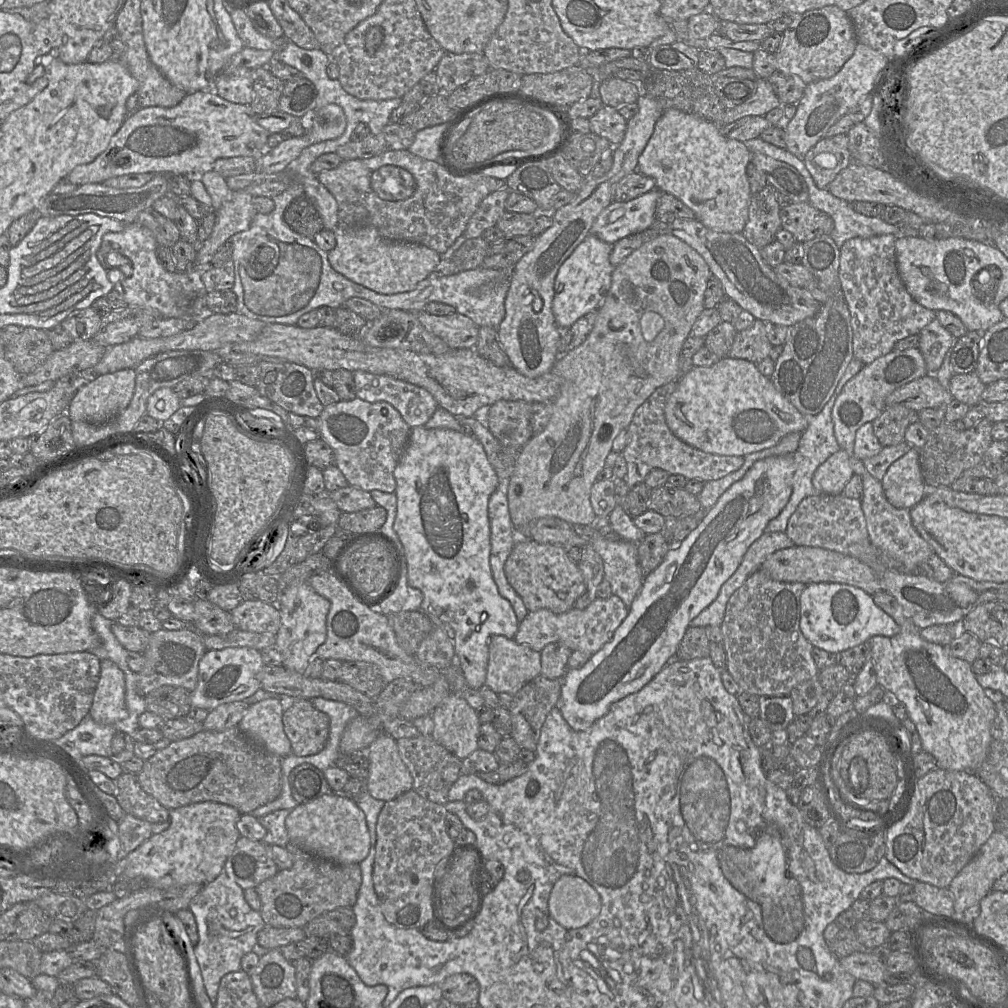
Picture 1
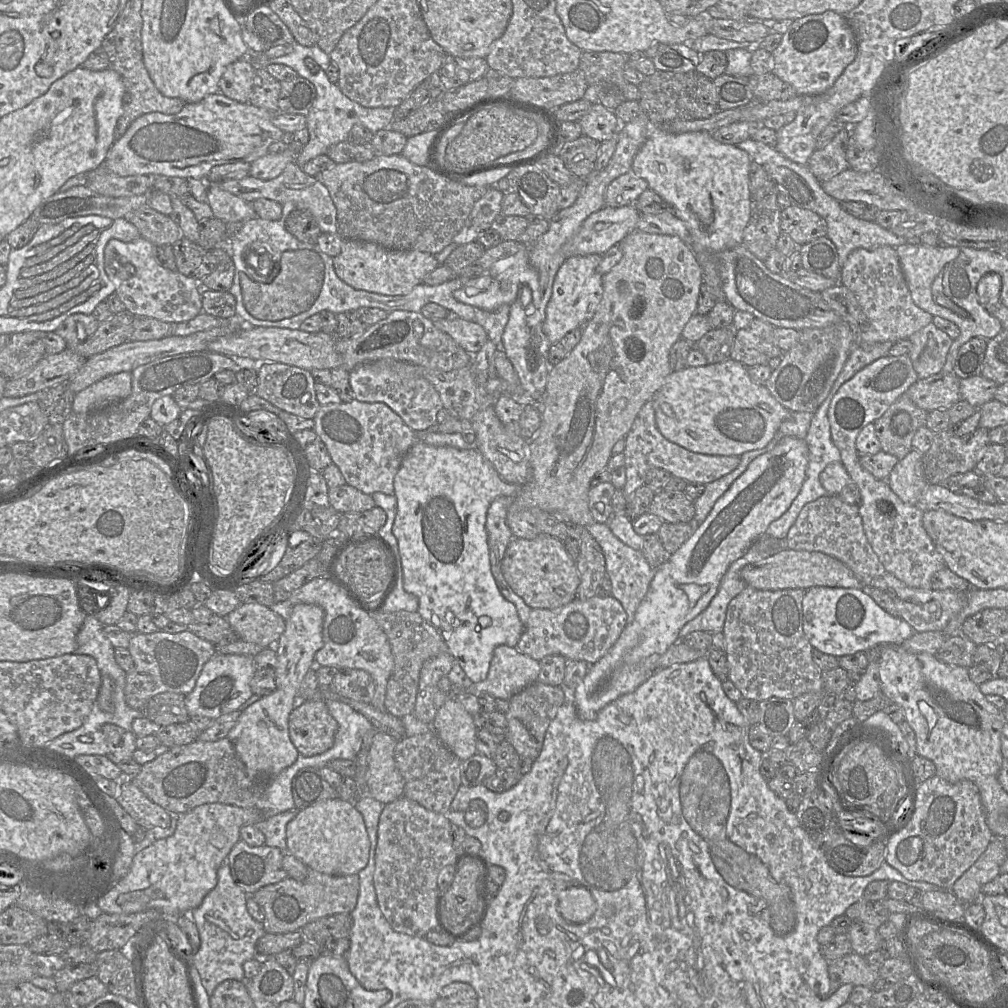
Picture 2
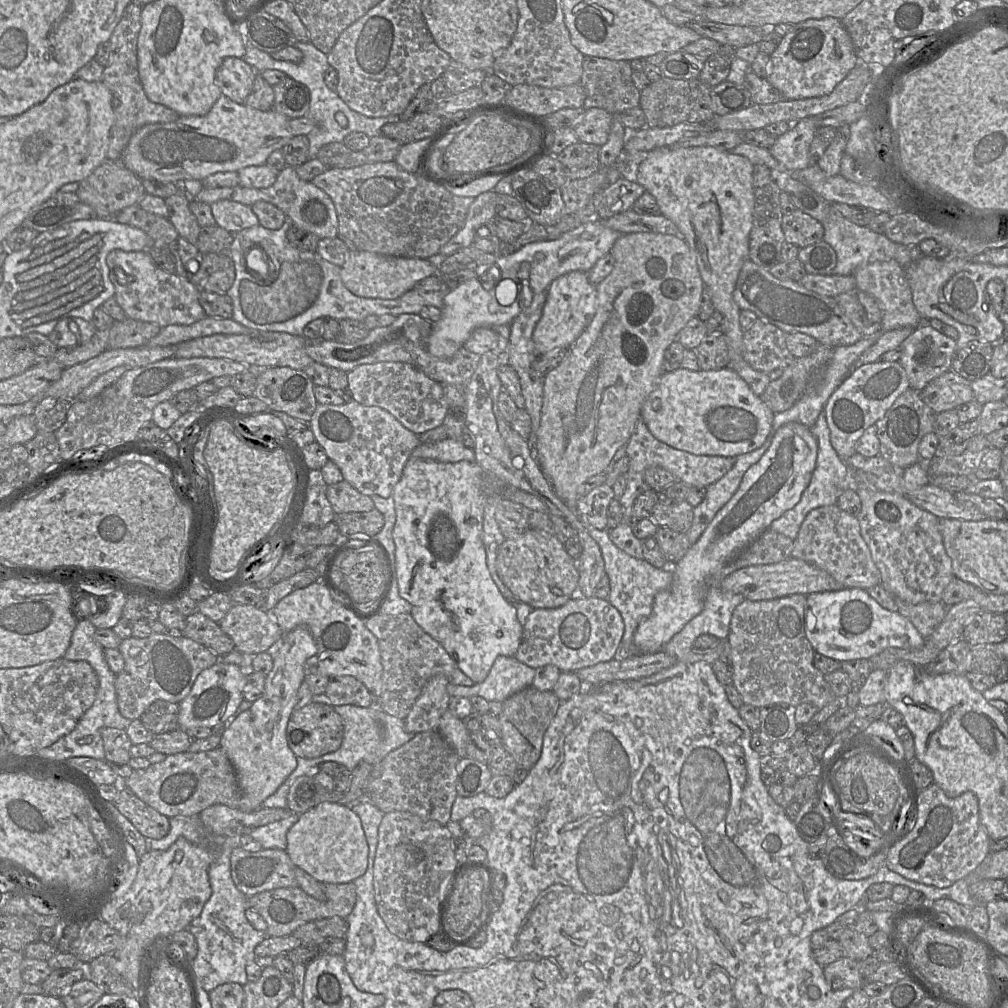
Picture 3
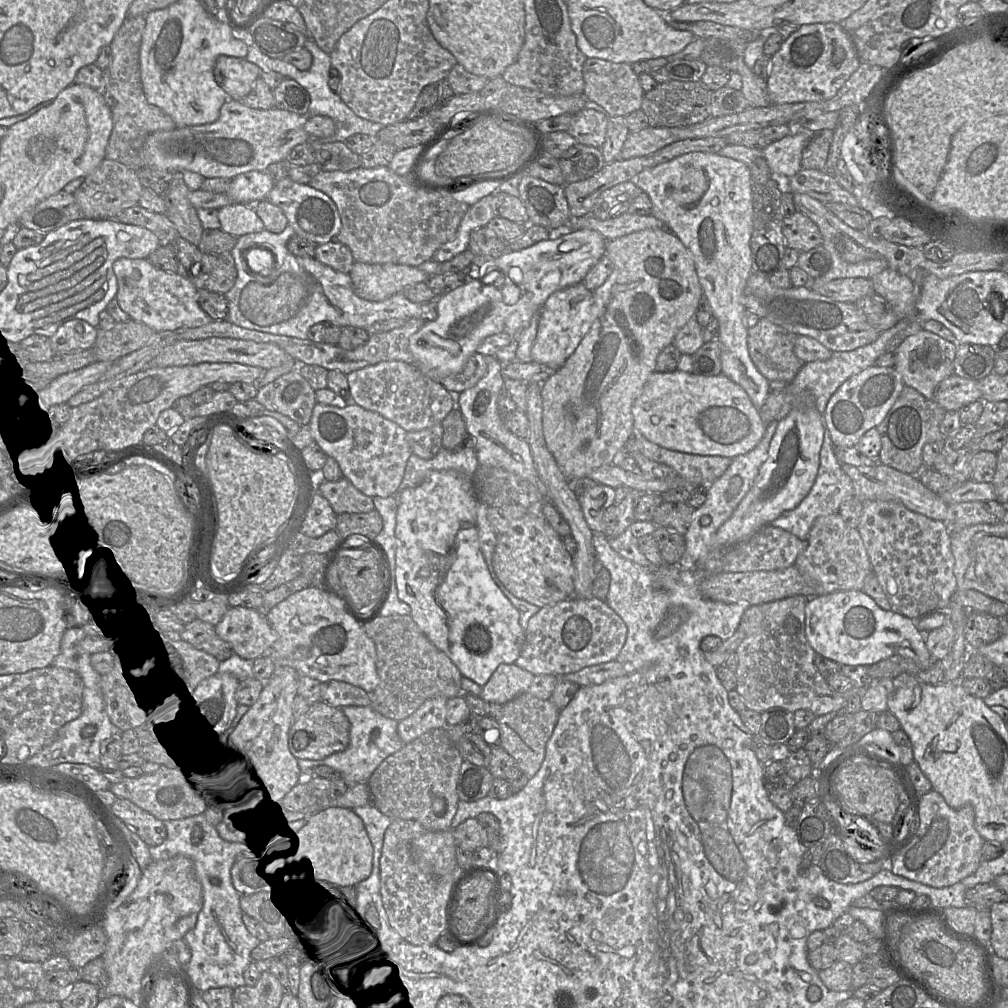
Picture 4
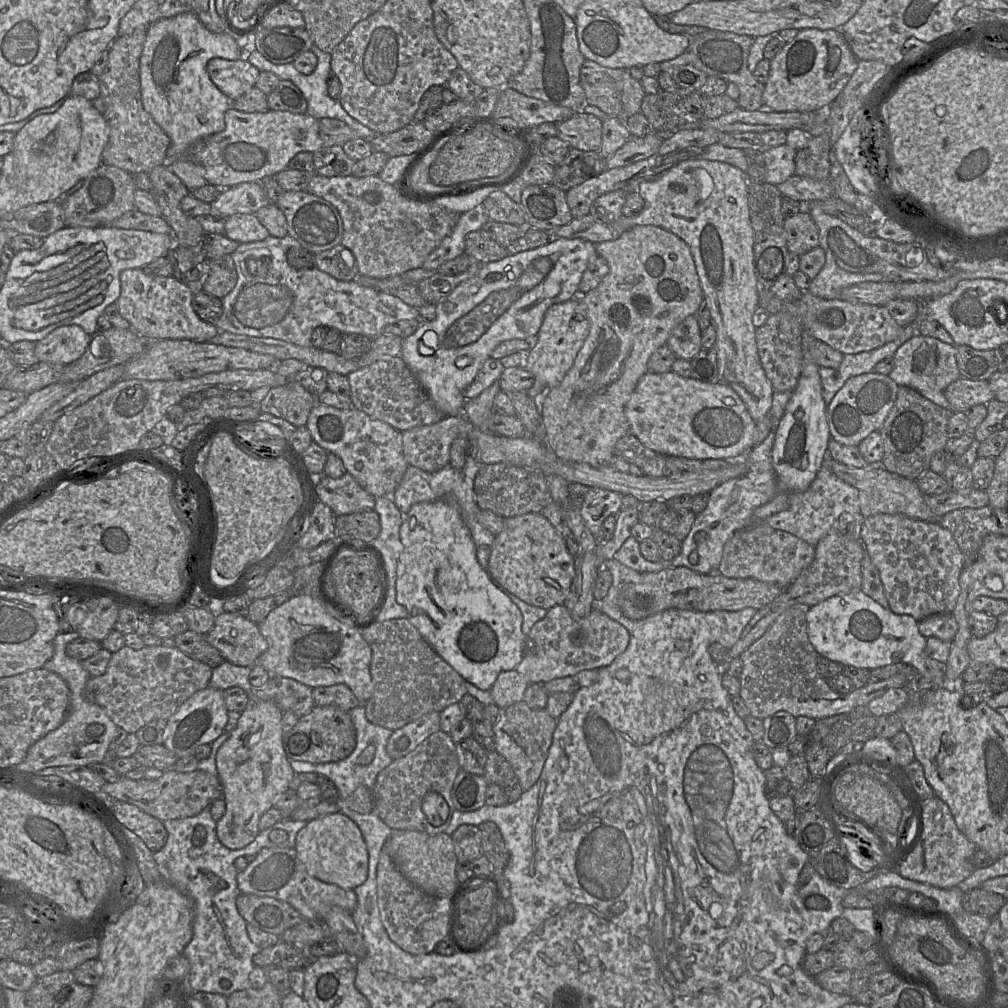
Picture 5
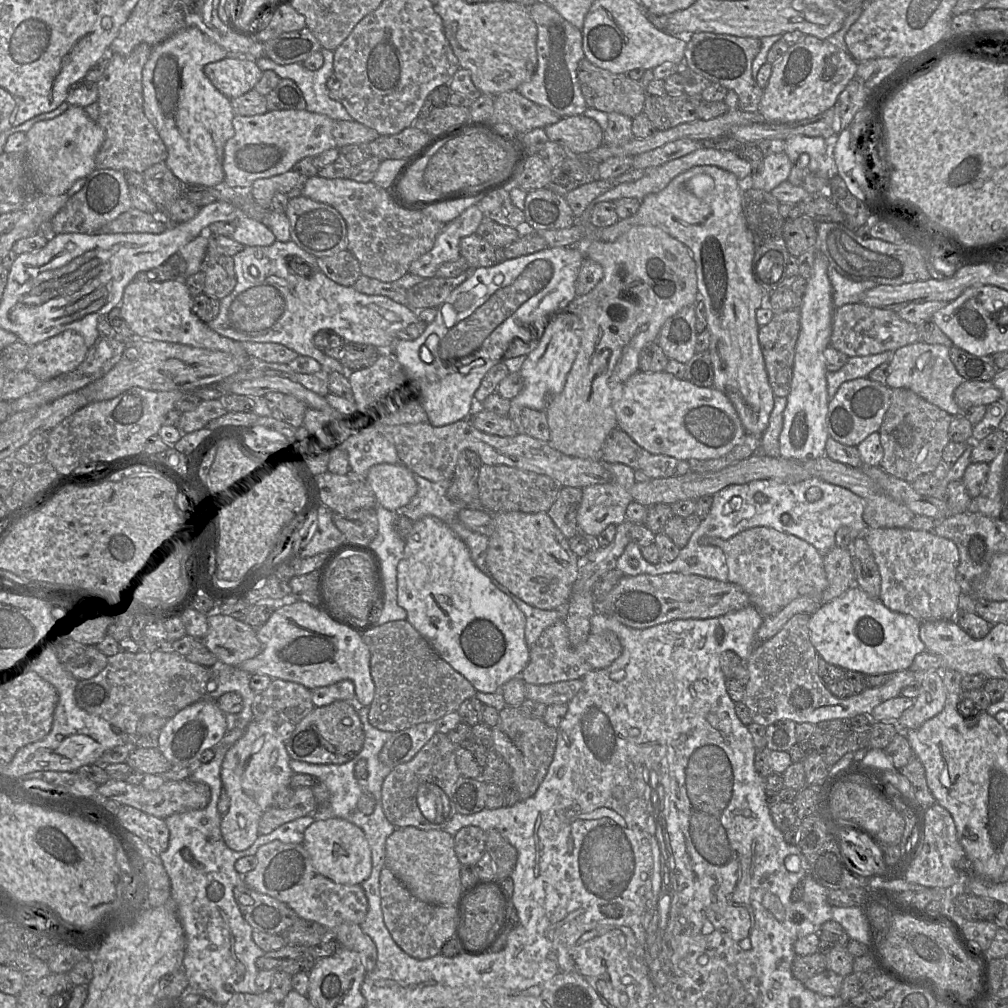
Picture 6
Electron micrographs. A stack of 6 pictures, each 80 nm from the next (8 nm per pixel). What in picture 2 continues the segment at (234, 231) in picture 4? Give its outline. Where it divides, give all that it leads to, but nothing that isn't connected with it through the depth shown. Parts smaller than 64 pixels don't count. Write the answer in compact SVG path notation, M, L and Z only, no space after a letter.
M219 183L207 184L207 203L214 217L229 223L244 223L255 218L252 204L219 187Z

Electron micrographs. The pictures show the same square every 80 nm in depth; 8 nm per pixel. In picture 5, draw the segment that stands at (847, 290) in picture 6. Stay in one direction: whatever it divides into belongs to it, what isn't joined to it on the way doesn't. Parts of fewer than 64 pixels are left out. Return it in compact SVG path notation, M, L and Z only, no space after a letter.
M826 256L826 262L819 274L810 282L809 292L817 297L833 300L840 298L843 288L861 282L882 282L885 277L879 273L858 274L840 268L831 256Z

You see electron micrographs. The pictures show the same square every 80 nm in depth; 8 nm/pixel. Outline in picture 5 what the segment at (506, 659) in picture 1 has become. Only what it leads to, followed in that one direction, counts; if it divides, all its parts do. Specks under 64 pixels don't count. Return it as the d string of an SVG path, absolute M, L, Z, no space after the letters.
M516 669L507 670L499 673L489 692L494 703L505 708L522 701L529 684Z

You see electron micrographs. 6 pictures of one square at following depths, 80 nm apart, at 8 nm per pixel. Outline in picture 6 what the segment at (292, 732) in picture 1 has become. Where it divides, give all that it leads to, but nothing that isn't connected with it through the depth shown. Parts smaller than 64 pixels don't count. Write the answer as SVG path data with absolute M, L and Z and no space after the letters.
M338 700L327 706L314 707L285 741L291 759L309 764L344 764L356 757L364 745L362 722L352 702Z

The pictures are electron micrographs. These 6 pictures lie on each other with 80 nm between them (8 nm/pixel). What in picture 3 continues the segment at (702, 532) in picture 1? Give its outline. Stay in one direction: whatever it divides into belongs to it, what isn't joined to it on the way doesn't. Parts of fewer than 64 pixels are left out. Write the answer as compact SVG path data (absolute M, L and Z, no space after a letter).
M797 422L782 425L774 434L769 449L761 459L753 464L744 474L739 488L732 498L717 512L701 537L692 544L685 555L672 566L673 580L669 588L656 594L650 615L637 626L633 636L633 646L638 653L659 652L675 634L704 607L709 578L733 561L766 531L771 523L793 508L800 500L803 491L809 485L816 466L818 444L811 428Z

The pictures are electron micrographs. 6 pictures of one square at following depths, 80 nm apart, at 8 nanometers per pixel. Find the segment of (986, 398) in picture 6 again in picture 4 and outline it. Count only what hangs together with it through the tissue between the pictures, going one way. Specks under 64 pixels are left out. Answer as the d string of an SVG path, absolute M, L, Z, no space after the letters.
M952 374L935 389L934 401L946 411L958 411L963 406L982 400L978 381Z

